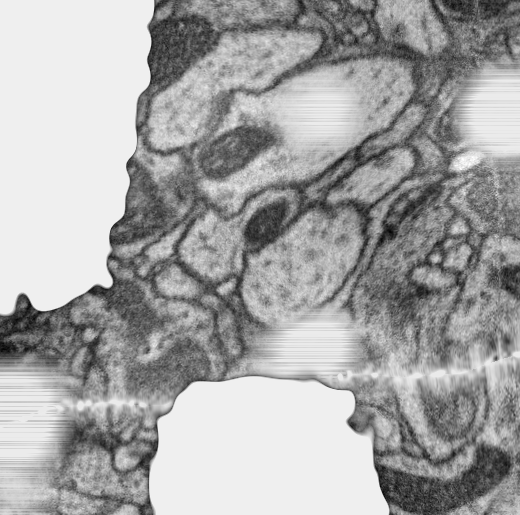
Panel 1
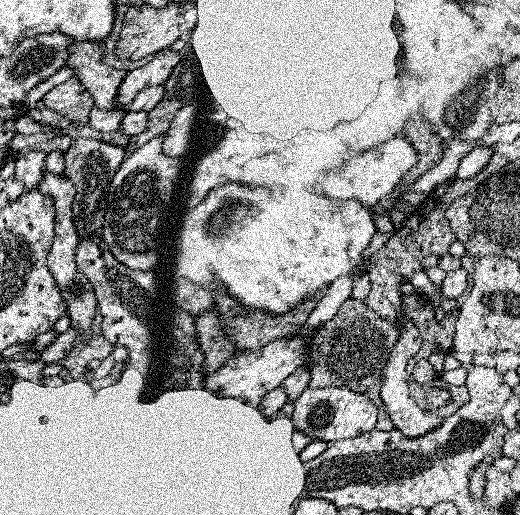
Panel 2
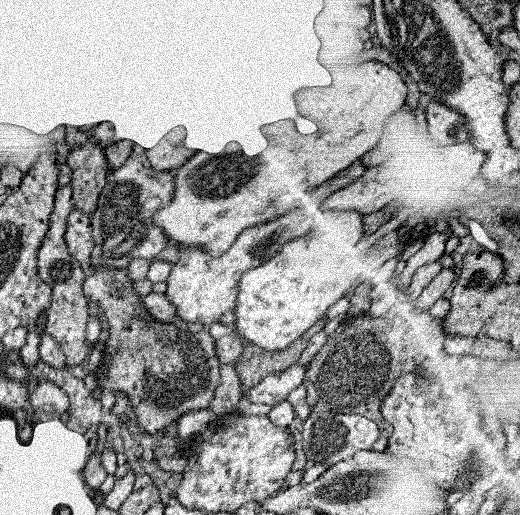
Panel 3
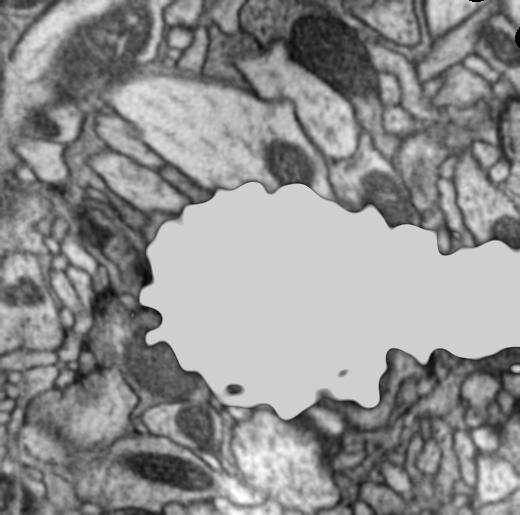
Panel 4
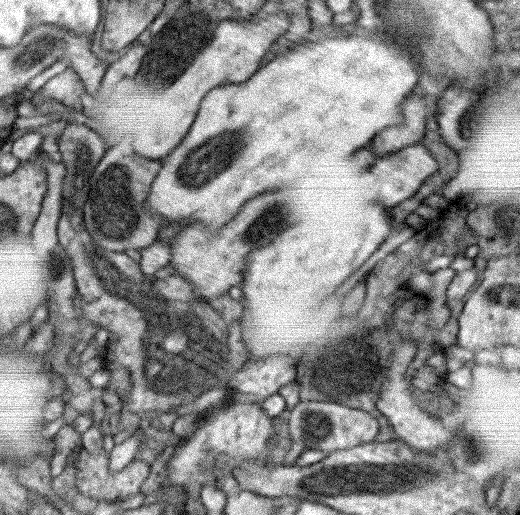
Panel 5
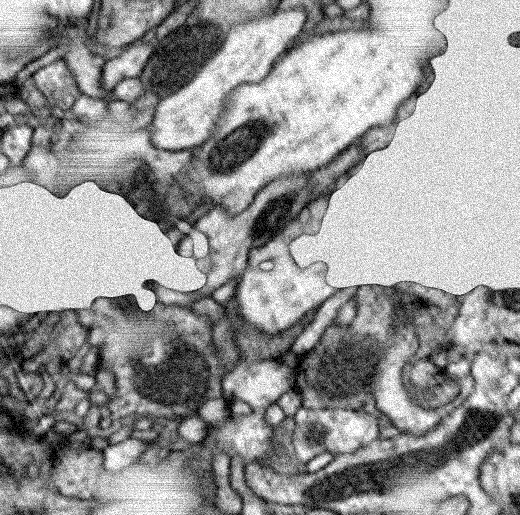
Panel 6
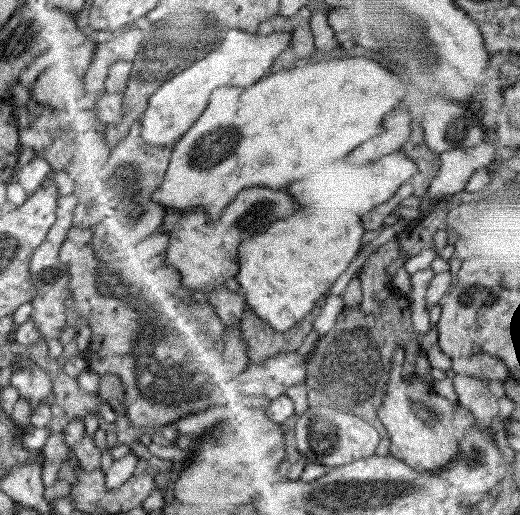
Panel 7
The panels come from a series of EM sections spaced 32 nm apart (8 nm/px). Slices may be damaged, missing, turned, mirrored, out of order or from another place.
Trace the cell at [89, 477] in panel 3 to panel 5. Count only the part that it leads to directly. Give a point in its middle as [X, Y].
[93, 439]

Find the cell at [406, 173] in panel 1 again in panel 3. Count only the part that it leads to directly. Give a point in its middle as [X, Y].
[382, 185]

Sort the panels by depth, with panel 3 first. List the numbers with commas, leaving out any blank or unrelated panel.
3, 4, 7, 5, 2, 6, 1

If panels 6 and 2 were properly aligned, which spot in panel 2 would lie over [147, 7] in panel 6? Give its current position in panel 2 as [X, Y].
[179, 12]

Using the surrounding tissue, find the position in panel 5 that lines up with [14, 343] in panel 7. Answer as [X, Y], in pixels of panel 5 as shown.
[32, 354]

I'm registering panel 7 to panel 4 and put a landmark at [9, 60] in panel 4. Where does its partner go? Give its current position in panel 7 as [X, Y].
[493, 57]

